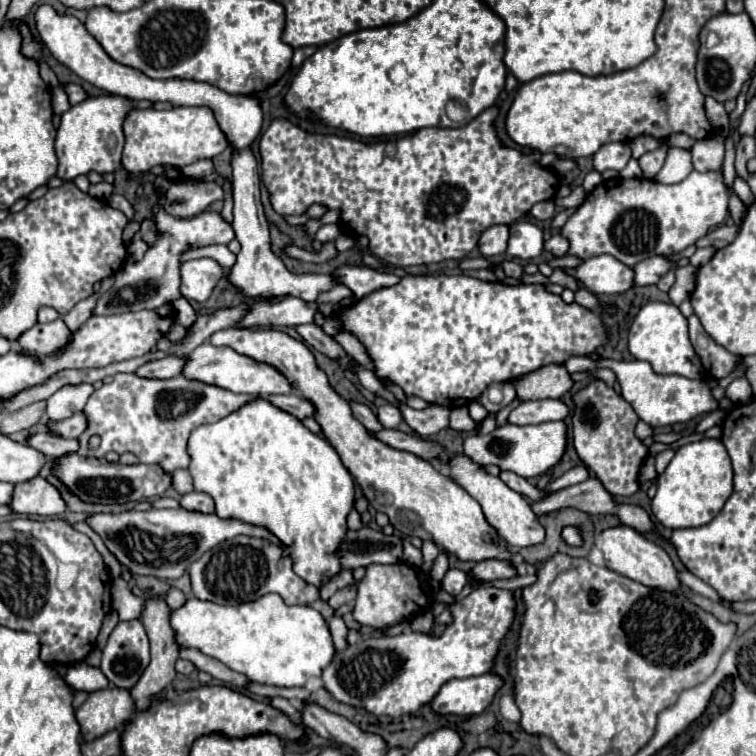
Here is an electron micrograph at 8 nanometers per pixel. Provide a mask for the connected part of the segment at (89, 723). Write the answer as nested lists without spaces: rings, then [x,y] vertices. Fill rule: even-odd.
[[[112,687],[112,689],[100,689],[98,693],[90,693],[88,699],[84,701],[84,705],[76,711],[76,719],[78,719],[80,729],[82,729],[82,739],[94,741],[108,731],[120,729],[134,715],[134,711],[136,711],[136,705],[134,705],[134,699],[132,699],[128,689]]]

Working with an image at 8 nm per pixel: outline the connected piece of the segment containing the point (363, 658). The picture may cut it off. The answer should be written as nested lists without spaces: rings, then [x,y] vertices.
[[[466,571],[466,575],[474,589],[468,597],[450,605],[452,621],[442,635],[430,637],[406,629],[398,637],[382,635],[360,639],[346,651],[336,653],[334,661],[322,673],[324,687],[334,699],[362,707],[374,715],[400,717],[428,705],[446,681],[488,673],[502,639],[512,627],[516,601],[512,591],[482,587],[482,581],[476,579],[472,571]]]

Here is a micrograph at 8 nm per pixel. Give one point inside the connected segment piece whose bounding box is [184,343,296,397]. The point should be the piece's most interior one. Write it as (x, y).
(222, 366)

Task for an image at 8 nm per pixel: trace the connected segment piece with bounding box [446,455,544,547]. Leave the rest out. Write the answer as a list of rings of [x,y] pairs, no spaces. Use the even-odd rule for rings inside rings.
[[[452,455],[450,461],[446,463],[450,477],[464,489],[468,491],[482,507],[482,513],[486,521],[498,531],[498,535],[512,547],[528,547],[528,545],[538,545],[544,541],[544,527],[538,523],[530,503],[516,491],[512,491],[500,477],[490,475],[482,465],[470,461],[466,455]]]

